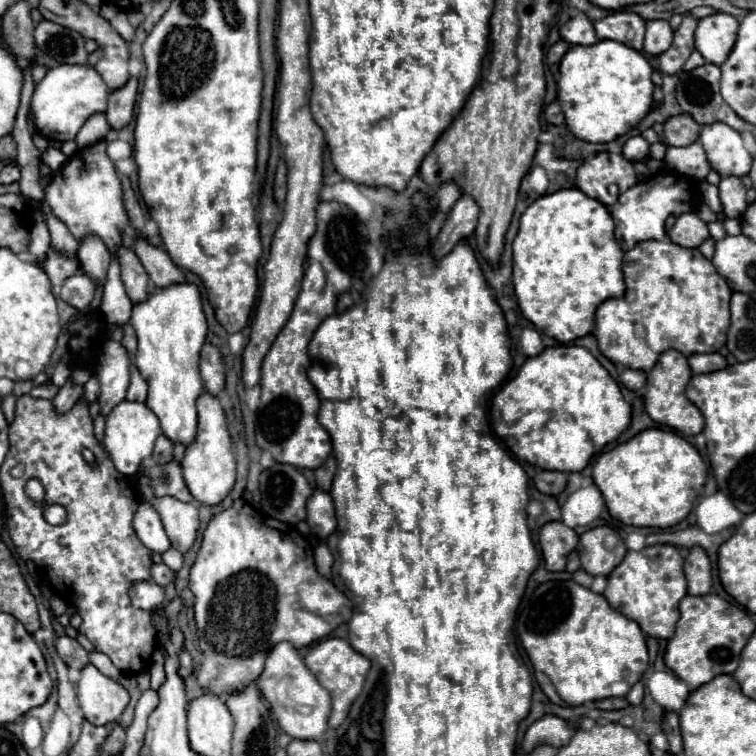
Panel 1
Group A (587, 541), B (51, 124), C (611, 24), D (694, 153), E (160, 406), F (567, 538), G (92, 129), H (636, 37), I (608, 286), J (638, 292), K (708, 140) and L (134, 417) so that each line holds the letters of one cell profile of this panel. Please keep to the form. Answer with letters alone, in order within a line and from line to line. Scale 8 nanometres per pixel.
A
B
C H
D
E
F
G
I
J
K
L

